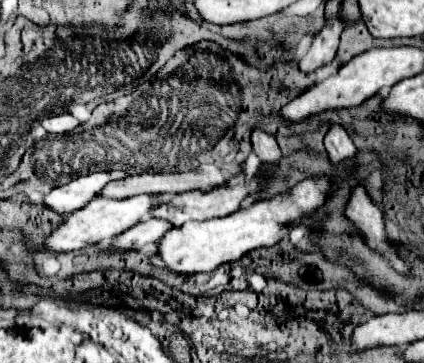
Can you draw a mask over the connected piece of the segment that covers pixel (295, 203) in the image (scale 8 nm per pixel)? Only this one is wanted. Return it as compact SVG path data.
M324 176L306 178L300 184L296 184L292 190L288 190L286 194L276 196L272 200L248 204L246 208L240 208L226 218L216 218L216 220L206 220L206 222L186 222L180 228L170 228L170 232L162 236L162 240L158 242L156 256L164 262L164 266L170 272L178 276L212 272L222 264L240 260L246 252L254 248L276 244L282 236L286 222L312 214L318 206L324 204L330 192L332 192L332 186L328 178Z

